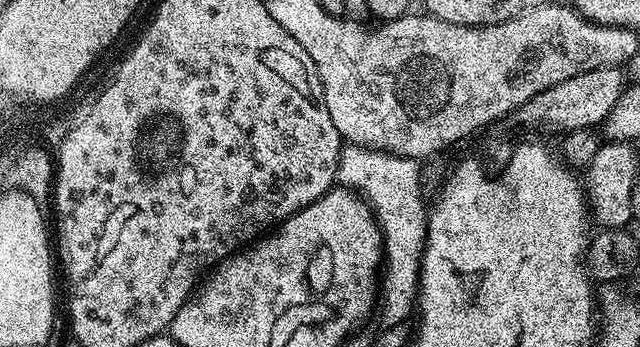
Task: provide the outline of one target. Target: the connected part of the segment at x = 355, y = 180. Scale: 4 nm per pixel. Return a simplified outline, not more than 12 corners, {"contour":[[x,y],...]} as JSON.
{"contour":[[342,145],[337,182],[373,210],[379,314],[414,313],[427,202],[418,159]]}

